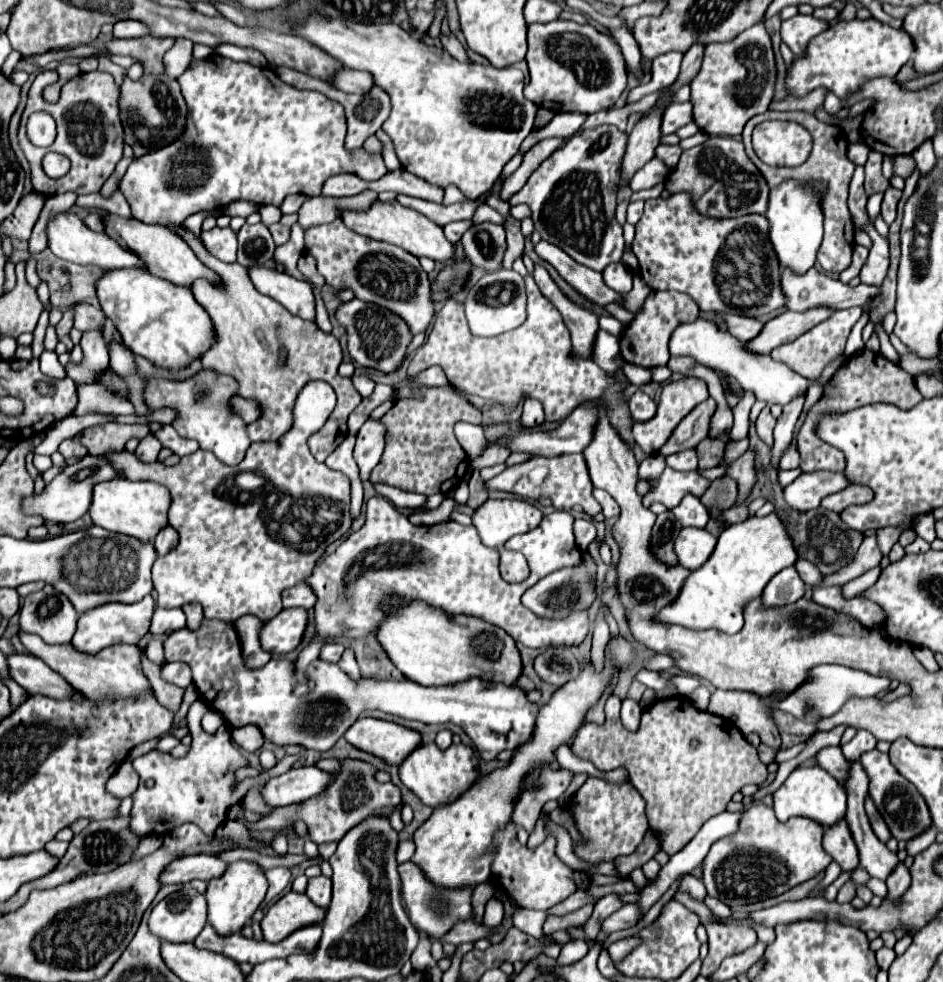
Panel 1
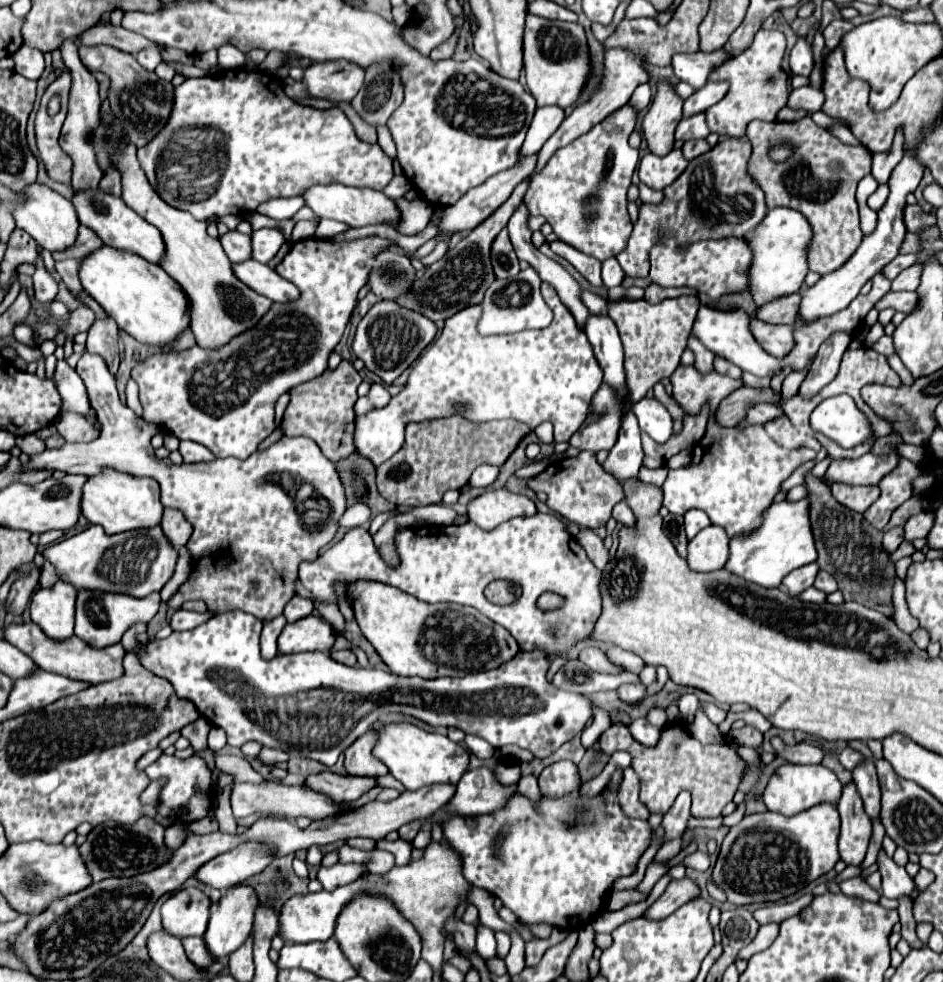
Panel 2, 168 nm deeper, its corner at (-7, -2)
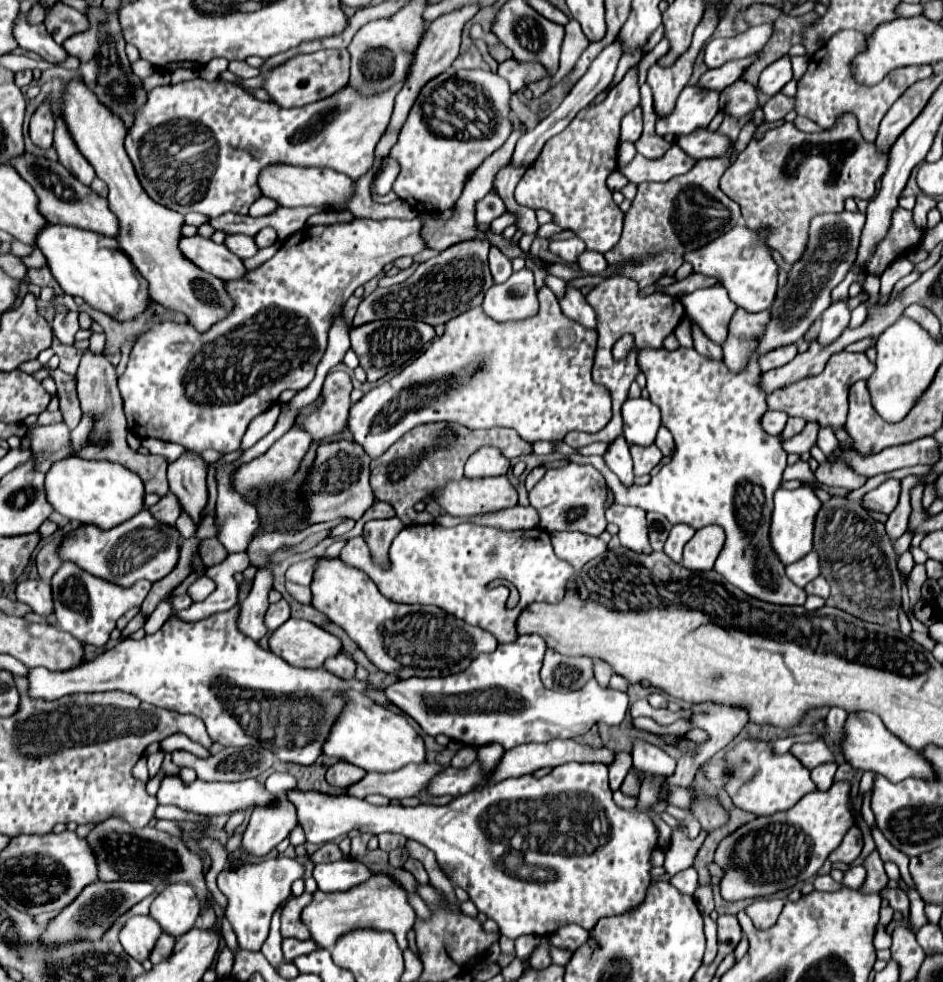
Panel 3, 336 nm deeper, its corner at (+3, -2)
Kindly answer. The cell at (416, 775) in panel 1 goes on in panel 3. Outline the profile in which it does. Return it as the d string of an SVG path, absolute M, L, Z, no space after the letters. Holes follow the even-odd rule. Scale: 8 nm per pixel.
M349 690L349 704L335 722L329 740L323 748L327 756L333 758L345 758L351 764L367 770L367 772L395 772L401 770L407 764L423 764L427 762L425 744L423 738L417 734L417 730L407 722L405 716L395 714L387 710L385 706L375 704L369 696Z

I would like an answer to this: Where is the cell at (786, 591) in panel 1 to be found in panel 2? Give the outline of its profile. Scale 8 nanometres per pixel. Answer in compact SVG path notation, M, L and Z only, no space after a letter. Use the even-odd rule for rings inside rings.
M811 562L811 564L807 564L807 566L801 566L801 568L793 570L793 572L789 572L789 574L785 576L785 582L783 582L781 586L783 586L791 596L797 596L797 594L801 594L805 588L813 586L817 572L819 572L819 564L817 564L817 562Z

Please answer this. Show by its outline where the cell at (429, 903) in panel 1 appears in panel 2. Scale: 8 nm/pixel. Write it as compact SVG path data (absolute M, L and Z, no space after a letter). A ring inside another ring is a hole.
M400 838L394 841L380 839L377 841L377 848L379 850L387 850L395 856L395 864L397 866L407 865L411 859L411 843L401 840Z

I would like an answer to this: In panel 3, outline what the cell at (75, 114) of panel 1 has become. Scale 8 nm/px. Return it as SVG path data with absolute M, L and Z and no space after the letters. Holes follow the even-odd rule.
M49 100L41 102L41 106L31 116L29 134L37 148L41 150L51 148L51 102Z

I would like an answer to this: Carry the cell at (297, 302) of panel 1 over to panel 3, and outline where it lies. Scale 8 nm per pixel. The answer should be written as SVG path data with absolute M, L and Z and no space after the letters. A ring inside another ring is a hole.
M203 236L181 238L179 248L183 256L189 258L195 266L225 282L231 278L243 278L243 274L247 274L247 268L233 252L229 252L223 244L215 244Z

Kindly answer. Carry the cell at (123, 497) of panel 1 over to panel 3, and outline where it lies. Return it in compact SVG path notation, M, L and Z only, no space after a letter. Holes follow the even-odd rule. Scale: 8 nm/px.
M79 456L59 460L47 472L45 488L47 488L47 500L59 514L67 516L69 520L93 524L101 530L115 528L131 520L135 514L139 514L145 508L143 480L139 478L139 474L115 462L85 460Z

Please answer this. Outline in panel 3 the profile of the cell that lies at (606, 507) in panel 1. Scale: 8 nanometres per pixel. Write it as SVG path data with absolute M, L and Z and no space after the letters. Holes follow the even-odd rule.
M611 504L605 512L607 522L613 522L619 526L619 540L621 546L629 550L639 550L639 552L651 552L649 538L647 538L647 512L631 506L619 506Z

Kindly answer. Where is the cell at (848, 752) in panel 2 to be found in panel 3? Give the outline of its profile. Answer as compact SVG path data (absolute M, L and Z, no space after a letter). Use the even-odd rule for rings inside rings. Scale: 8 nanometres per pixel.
M823 762L823 766L817 766L815 770L811 770L811 778L817 784L817 790L831 788L835 770L837 770L837 762Z

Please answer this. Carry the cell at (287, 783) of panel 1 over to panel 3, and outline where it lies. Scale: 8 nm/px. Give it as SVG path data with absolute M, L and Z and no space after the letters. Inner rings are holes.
M407 764L405 768L389 774L377 774L369 772L361 782L355 782L355 786L347 788L349 796L365 798L369 794L383 794L387 798L407 798L407 796L419 796L419 792L427 786L427 782L441 772L443 768L437 764Z

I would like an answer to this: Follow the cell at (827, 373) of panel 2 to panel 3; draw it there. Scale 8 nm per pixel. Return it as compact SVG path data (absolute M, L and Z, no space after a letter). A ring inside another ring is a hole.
M843 302L831 304L823 314L821 314L821 332L819 332L819 344L821 346L829 346L831 342L835 342L835 338L839 338L839 334L843 334L843 330L847 328L851 318L851 312Z

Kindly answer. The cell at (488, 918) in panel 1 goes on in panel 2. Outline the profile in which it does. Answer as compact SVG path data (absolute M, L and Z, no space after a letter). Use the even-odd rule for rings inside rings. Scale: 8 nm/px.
M495 932L495 938L497 938L497 958L505 958L509 952L511 940L505 932Z

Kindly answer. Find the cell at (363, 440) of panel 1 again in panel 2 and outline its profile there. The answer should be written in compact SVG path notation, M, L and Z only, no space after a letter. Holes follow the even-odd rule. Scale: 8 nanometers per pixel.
M543 282L543 284L541 284L541 294L543 294L545 302L549 304L549 308L555 310L555 312L553 312L553 322L551 322L547 328L543 328L543 330L525 330L525 332L517 332L517 334L481 336L479 330L477 330L477 322L479 322L479 318L481 318L481 306L467 306L465 310L461 310L461 312L457 312L455 316L451 316L451 318L445 322L443 332L441 332L441 334L439 334L439 336L437 336L437 338L435 338L435 340L421 352L420 356L415 361L413 370L411 370L411 374L409 374L407 384L403 386L403 390L401 390L399 394L395 394L395 396L389 400L387 406L357 416L357 434L355 434L357 450L359 450L361 454L365 454L375 466L379 466L381 462L389 460L389 458L403 446L403 440L405 440L405 426L407 426L407 424L411 424L411 422L427 422L427 420L437 420L437 418L449 418L449 416L455 416L455 414L461 414L461 416L463 416L465 420L469 420L469 422L491 422L491 420L513 418L513 420L519 420L519 422L529 424L531 428L537 428L541 422L551 422L551 424L555 426L555 442L569 440L569 438L575 434L575 430L581 428L581 424L585 422L585 418L591 414L591 400L593 400L595 392L599 390L599 386L601 386L601 382L603 382L603 370L601 370L597 358L593 356L593 348L591 348L591 344L587 342L585 332L583 332L581 328L577 328L577 322L575 322L573 314L571 314L569 308L559 300L555 288L553 288L551 284L547 284L547 282ZM459 404L465 406L463 412L457 410Z

